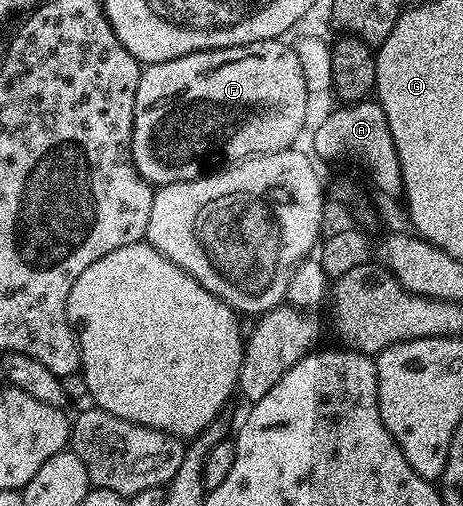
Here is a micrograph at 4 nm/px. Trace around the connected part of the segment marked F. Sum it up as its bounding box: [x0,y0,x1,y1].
[131,39,311,187]

